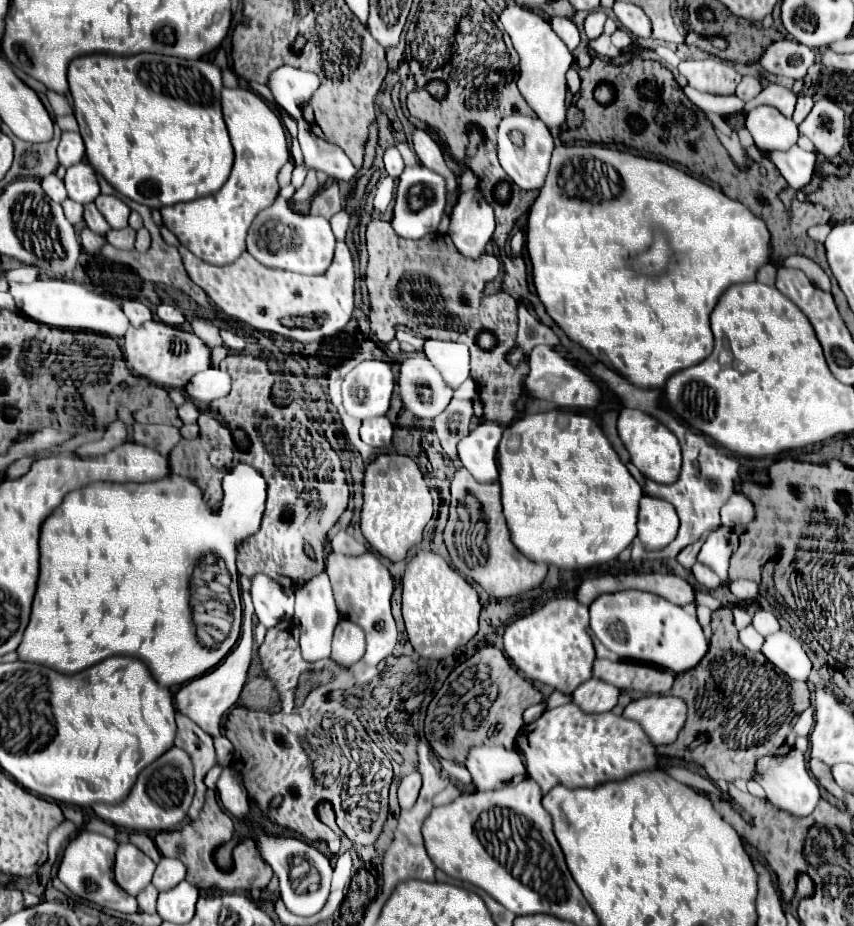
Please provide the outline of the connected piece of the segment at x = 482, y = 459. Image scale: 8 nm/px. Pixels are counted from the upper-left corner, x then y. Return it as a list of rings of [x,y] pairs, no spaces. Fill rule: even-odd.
[[[485,420],[459,442],[459,458],[477,482],[497,482],[497,446],[501,434],[503,426],[499,422]]]

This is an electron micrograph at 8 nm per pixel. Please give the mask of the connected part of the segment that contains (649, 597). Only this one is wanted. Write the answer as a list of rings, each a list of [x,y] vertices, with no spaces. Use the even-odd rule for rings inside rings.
[[[641,590],[603,594],[589,606],[589,617],[588,630],[595,646],[595,660],[633,658],[681,674],[693,668],[707,652],[707,640],[697,618],[657,594]]]

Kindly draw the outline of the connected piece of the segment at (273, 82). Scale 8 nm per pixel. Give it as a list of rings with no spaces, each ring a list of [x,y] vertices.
[[[281,66],[269,74],[267,88],[275,102],[295,120],[303,118],[303,108],[319,86],[319,78],[313,72],[305,72],[293,66]]]

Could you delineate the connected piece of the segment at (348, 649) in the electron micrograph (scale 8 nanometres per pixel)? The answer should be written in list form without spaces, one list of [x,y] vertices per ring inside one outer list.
[[[341,618],[335,634],[333,634],[333,652],[331,660],[337,662],[343,668],[349,668],[357,664],[365,654],[365,634],[363,630],[349,622],[347,618]]]

